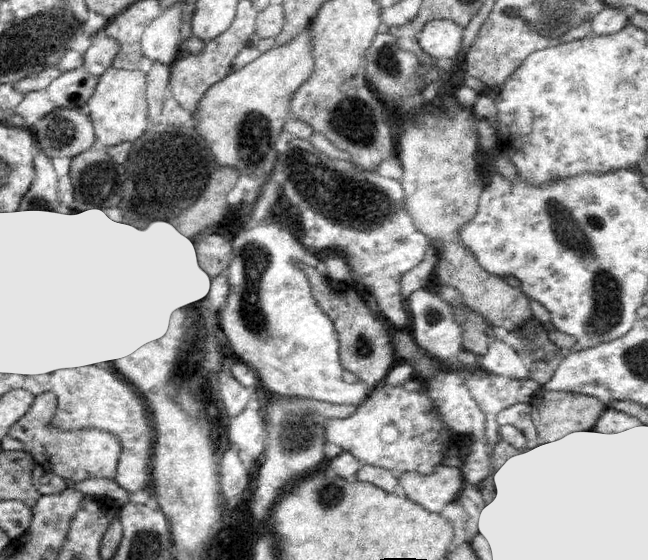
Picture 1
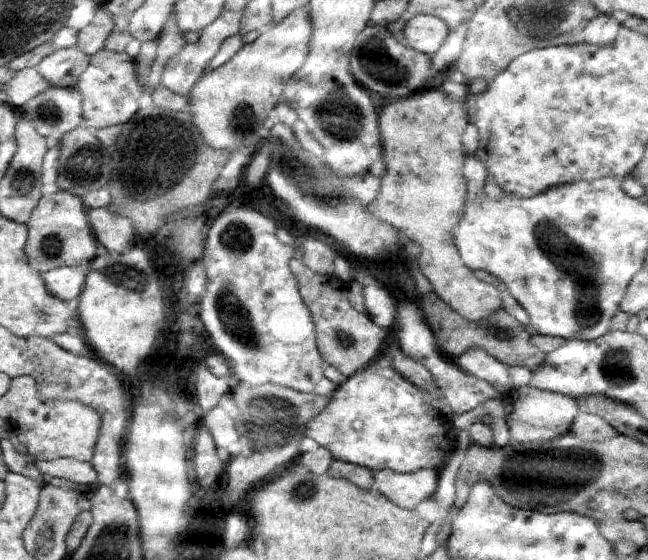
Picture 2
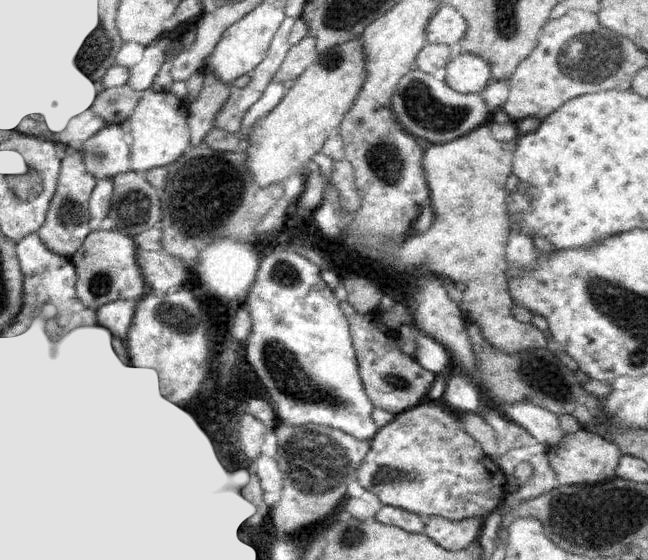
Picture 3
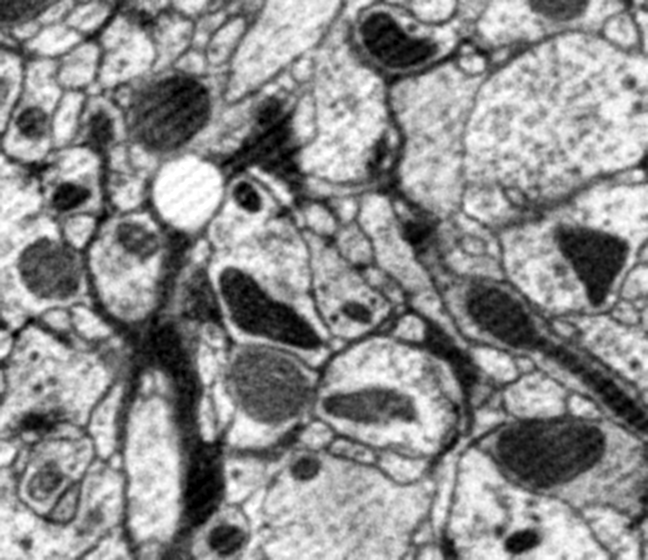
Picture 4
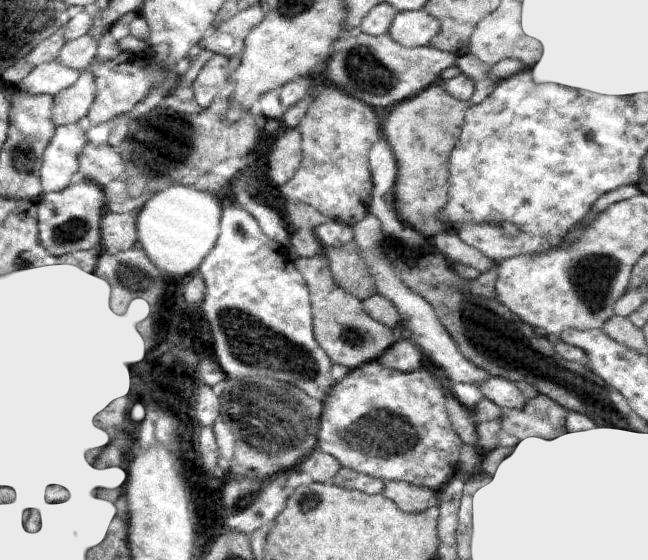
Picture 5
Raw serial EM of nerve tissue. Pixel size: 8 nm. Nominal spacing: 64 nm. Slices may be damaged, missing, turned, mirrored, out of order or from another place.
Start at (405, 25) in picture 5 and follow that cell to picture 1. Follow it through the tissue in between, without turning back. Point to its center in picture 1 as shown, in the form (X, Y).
(440, 39)

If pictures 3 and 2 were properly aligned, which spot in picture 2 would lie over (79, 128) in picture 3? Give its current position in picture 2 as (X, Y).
(32, 87)

